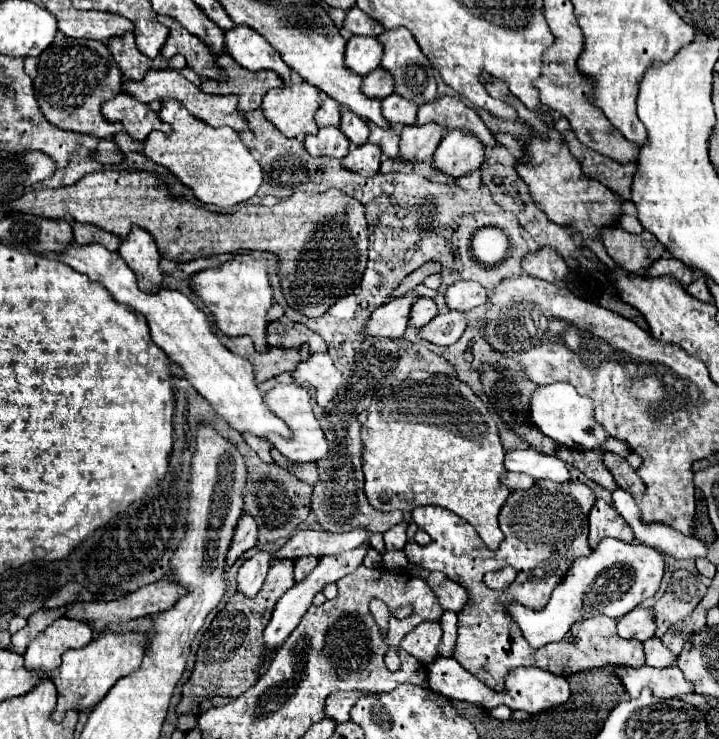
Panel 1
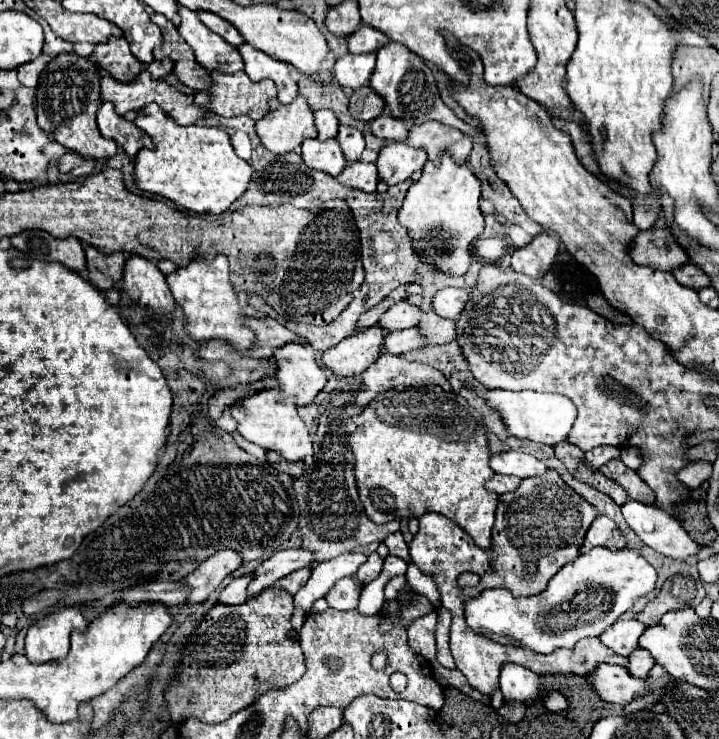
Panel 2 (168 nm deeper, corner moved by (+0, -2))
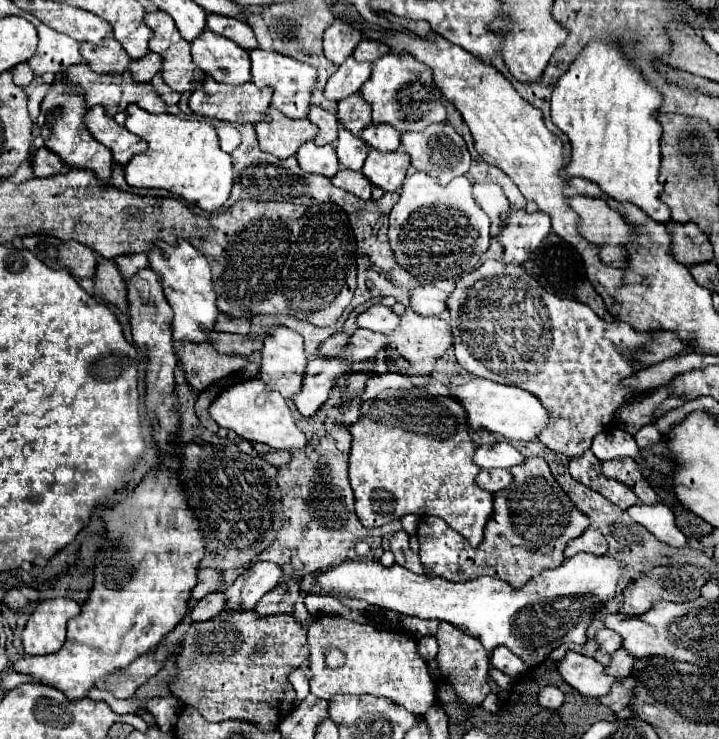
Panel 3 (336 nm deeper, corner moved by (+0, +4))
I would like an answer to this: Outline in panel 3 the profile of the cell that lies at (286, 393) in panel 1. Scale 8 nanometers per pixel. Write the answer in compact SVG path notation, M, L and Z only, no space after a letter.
M260 378L244 380L244 382L238 382L238 384L226 388L212 402L210 416L218 426L236 432L236 436L240 436L248 442L262 442L262 444L268 444L268 446L280 448L280 450L296 450L296 448L306 446L306 436L294 424L294 418L292 418L292 412L290 412L286 400L278 392L266 390L266 384L262 384Z

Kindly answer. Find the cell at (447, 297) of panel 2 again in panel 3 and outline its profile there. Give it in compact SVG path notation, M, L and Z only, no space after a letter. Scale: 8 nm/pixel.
M434 284L418 286L410 292L410 308L420 316L442 314L446 310L446 292L438 290Z

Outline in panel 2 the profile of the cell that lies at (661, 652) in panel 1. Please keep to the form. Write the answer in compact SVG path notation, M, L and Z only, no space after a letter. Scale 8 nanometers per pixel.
M636 648L634 654L630 654L630 662L628 662L628 670L630 674L634 674L636 678L646 678L648 672L654 666L654 658L650 656L648 650L644 648Z

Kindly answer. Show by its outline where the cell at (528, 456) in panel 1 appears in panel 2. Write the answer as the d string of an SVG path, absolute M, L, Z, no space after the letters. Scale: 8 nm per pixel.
M508 450L502 454L494 454L490 458L490 468L494 468L496 474L514 474L518 478L528 478L528 476L540 476L548 470L548 466L524 452L518 450Z

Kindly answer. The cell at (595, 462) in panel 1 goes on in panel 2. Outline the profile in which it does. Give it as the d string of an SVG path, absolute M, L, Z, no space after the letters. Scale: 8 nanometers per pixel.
M570 442L558 444L558 446L554 446L554 454L558 456L558 460L566 462L564 466L568 468L568 472L570 472L574 478L578 478L578 480L582 480L582 482L586 482L586 484L598 488L600 492L608 494L616 504L622 504L622 502L628 500L628 494L622 490L622 486L618 486L614 480L606 478L600 470L592 468L592 466L584 460L584 452L582 452L578 446L574 446L574 444L570 444Z

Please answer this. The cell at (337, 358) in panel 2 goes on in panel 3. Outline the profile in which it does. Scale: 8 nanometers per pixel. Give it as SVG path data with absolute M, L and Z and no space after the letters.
M314 358L308 362L304 380L302 380L302 392L292 398L296 404L296 410L308 418L316 414L316 410L328 400L330 390L334 384L344 378L350 370L350 364L338 360L338 358Z

